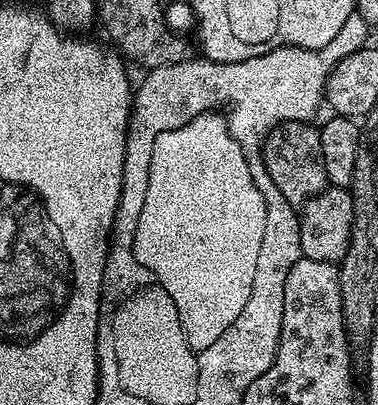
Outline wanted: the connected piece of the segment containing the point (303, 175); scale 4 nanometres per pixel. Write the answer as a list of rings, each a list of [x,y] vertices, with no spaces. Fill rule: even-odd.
[[[287,121],[274,128],[262,145],[262,160],[268,169],[268,177],[284,193],[291,207],[301,209],[312,197],[326,190],[328,180],[324,169],[324,152],[320,146],[320,130],[313,122]]]

